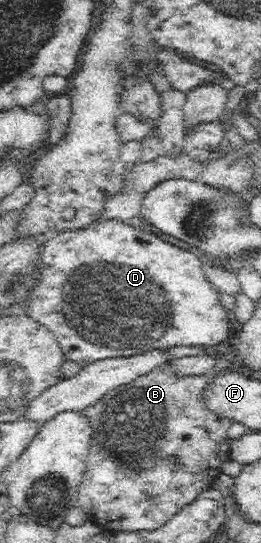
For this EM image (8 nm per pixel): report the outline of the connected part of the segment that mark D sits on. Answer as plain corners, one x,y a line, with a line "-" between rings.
101,217
99,221
87,226
87,230
63,231
40,240
37,254
31,260
31,266
27,266
28,270
31,271
31,276
36,277
32,280
32,284
26,286
24,298
19,300
18,305
20,312
43,325
43,328
47,329
47,332
55,337
55,342
59,345
59,349
63,351
63,356
71,360
77,360
85,365
95,361
106,361
108,358
140,355
157,349
163,351
172,346
198,345
204,348
214,347
215,344
219,344
219,342
228,338
227,309
218,301
219,294
217,294
213,284
208,281
205,273
201,272
202,267
203,264
191,251
180,249
164,241
156,233
144,232
140,229
140,226
133,227
115,218

